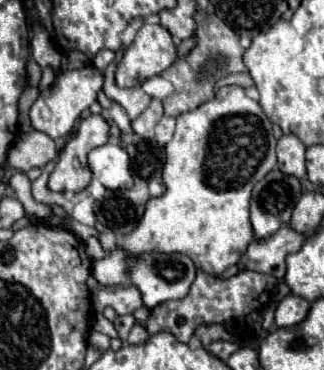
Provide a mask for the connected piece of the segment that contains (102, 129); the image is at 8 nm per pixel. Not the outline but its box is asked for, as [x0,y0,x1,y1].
[48,116,108,192]

